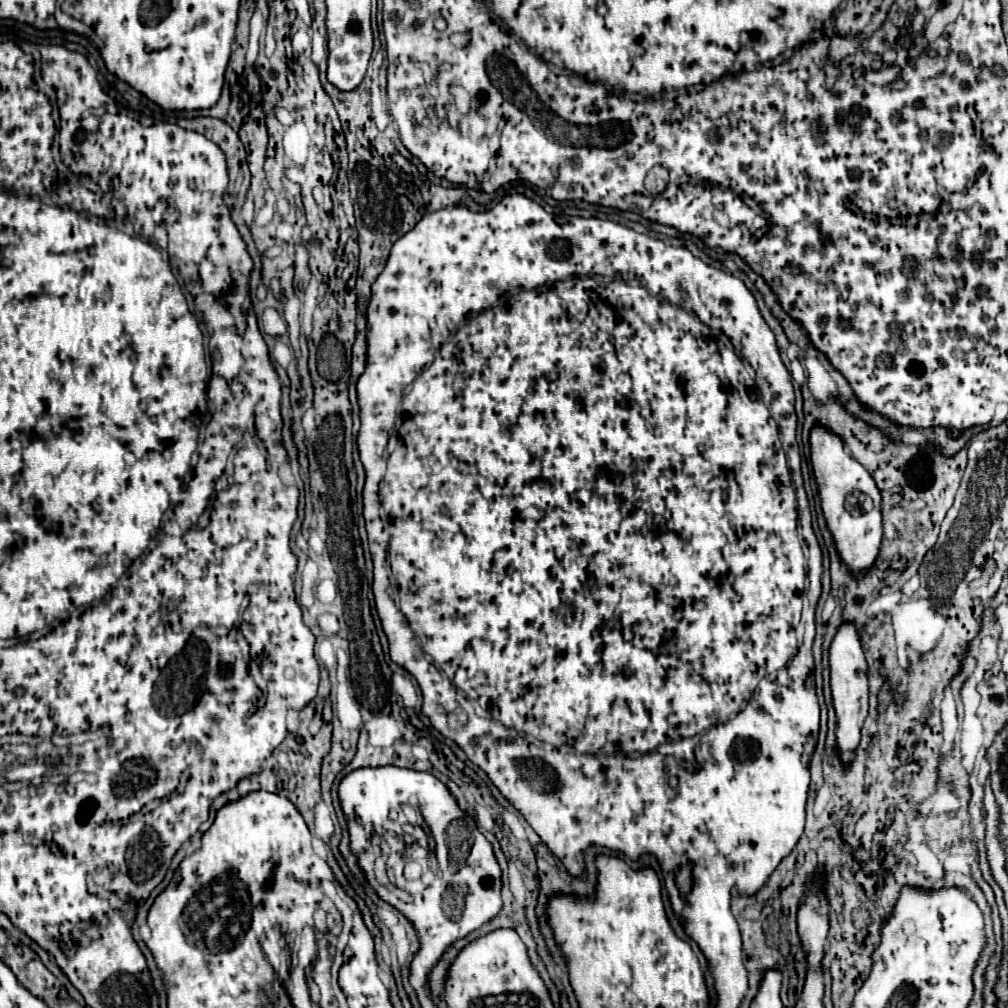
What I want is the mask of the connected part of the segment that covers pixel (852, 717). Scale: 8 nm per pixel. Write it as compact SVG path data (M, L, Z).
M843 621L837 629L837 635L829 649L829 667L831 667L831 691L833 691L833 705L837 711L837 745L841 751L841 759L849 763L855 755L855 749L859 745L859 733L863 727L863 721L867 717L867 661L861 649L859 631L853 621Z

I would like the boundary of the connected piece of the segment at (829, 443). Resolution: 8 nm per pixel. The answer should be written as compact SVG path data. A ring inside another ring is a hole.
M815 425L811 429L811 463L813 463L813 475L819 487L819 497L821 497L821 507L823 515L827 519L827 527L833 533L837 551L841 561L849 565L849 569L869 569L877 557L877 549L881 545L881 493L875 485L875 479L869 475L869 471L845 449L845 441L833 433L831 429L823 425ZM853 491L861 491L873 499L873 511L867 511L867 515L851 515L845 509L845 497Z

